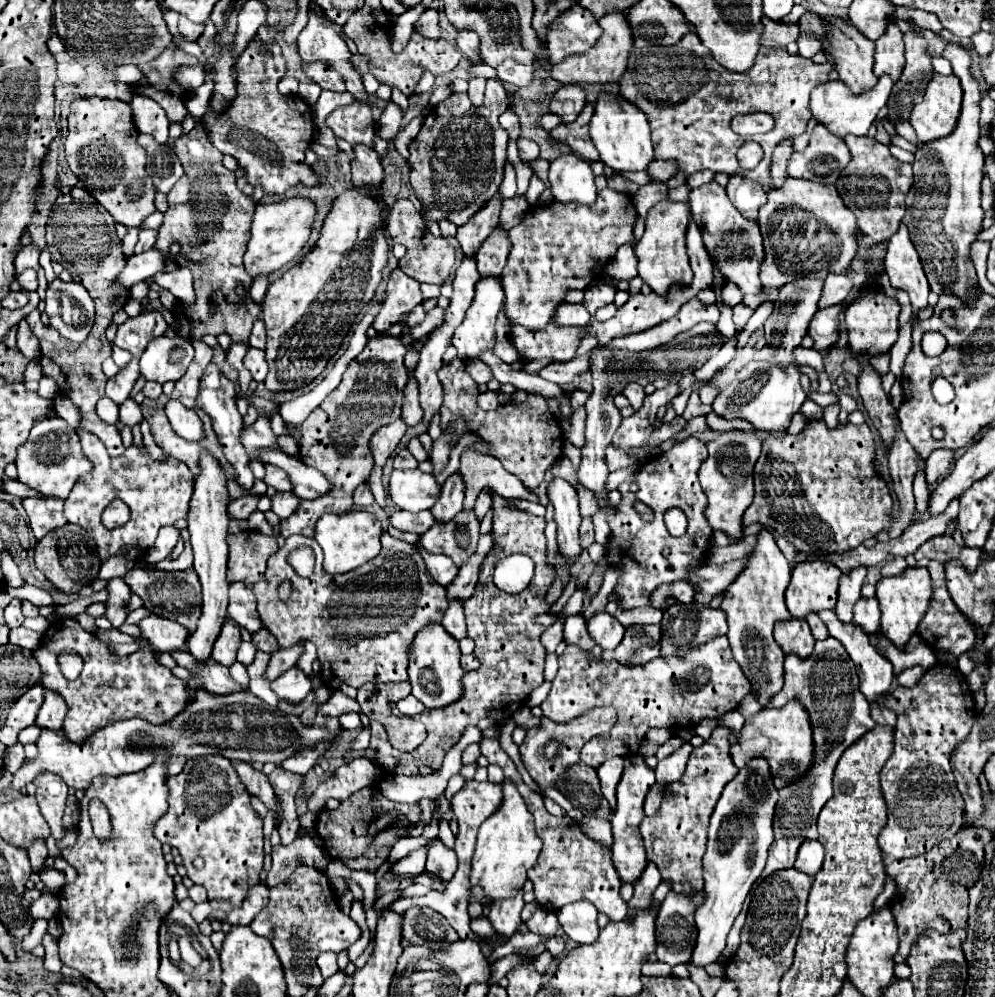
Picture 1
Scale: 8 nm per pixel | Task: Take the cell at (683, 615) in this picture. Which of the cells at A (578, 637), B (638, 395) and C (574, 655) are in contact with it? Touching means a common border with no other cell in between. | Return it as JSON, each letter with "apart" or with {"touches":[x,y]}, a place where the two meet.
{"A":"apart","B":"apart","C":{"touches":[692,647]}}

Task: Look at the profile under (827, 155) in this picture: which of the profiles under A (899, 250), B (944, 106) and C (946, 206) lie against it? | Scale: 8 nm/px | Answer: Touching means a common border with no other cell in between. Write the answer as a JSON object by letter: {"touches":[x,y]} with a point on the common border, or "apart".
{"A":"apart","B":"apart","C":"apart"}

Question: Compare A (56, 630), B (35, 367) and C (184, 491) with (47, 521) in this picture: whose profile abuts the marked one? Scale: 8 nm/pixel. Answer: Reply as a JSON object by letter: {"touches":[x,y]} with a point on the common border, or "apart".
{"A":"apart","B":"apart","C":{"touches":[63,512]}}

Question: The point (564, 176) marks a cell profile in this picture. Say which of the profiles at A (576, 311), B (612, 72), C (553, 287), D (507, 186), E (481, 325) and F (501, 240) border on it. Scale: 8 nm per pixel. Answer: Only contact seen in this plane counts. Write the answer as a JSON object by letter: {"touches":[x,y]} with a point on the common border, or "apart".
{"A":"apart","B":"apart","C":{"touches":[577,202]},"D":"apart","E":"apart","F":"apart"}

